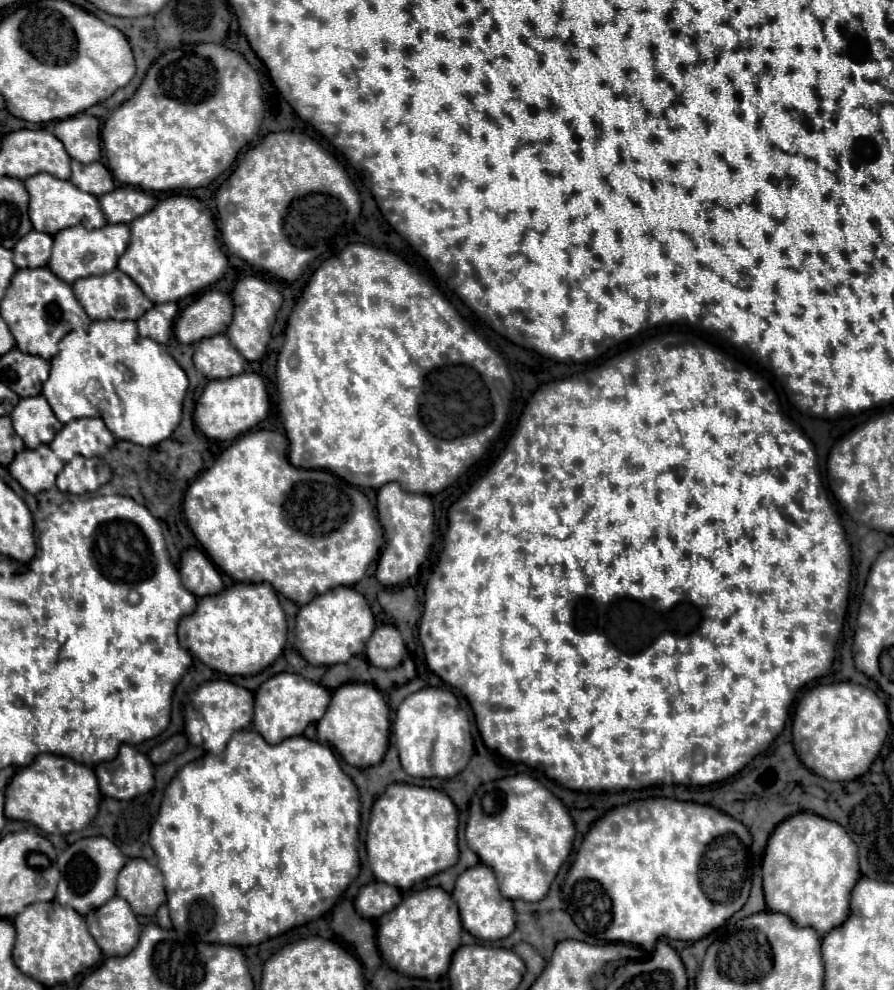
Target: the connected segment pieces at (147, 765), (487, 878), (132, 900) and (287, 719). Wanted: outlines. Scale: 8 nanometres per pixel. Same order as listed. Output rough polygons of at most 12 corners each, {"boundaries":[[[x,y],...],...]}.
{"boundaries":[[[132,745],[96,765],[102,795],[120,801],[154,785],[152,761]],[[488,865],[466,869],[452,891],[478,939],[508,937],[512,901]],[[130,859],[118,895],[136,915],[152,917],[166,903],[160,869]],[[298,673],[256,691],[252,727],[268,743],[318,723],[330,691]]]}

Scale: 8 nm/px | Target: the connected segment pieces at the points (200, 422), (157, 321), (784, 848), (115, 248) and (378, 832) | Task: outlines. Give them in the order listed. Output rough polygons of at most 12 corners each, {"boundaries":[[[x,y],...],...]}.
{"boundaries":[[[256,373],[208,381],[194,421],[208,439],[230,441],[270,409]],[[176,303],[154,305],[136,321],[140,335],[166,345]],[[796,813],[770,835],[770,911],[826,935],[848,919],[858,847]],[[124,223],[54,235],[48,269],[68,285],[114,271]],[[392,783],[366,835],[374,877],[396,889],[458,861],[458,811]]]}

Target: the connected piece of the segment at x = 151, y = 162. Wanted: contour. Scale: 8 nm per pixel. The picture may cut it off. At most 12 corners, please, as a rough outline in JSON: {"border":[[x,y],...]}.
{"border":[[224,45],[152,63],[102,141],[120,183],[196,189],[256,137],[262,87]]}

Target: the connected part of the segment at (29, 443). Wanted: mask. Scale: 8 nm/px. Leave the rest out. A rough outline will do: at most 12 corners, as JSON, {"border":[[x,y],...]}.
{"border":[[42,395],[20,399],[10,417],[28,449],[62,427]]}

